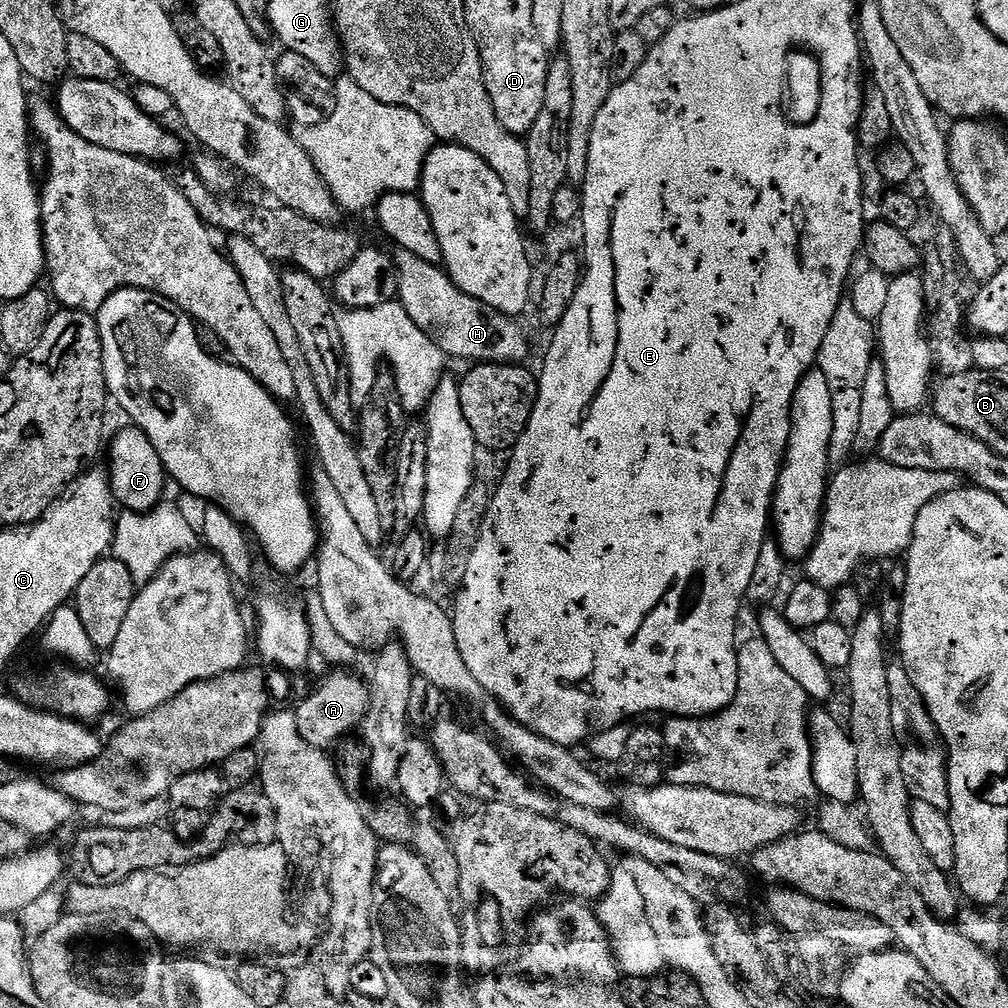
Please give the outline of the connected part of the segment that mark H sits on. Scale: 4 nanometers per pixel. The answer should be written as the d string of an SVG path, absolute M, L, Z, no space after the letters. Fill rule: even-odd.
M397 251L394 256L396 266L396 281L398 282L398 302L406 310L406 314L410 314L410 318L414 318L414 326L418 326L418 330L422 330L422 334L426 334L426 338L430 338L434 343L444 351L445 357L461 356L464 360L472 360L468 362L487 362L490 364L520 364L528 356L528 336L522 329L516 325L517 321L513 317L506 316L502 312L495 312L493 308L486 308L479 300L470 298L466 293L457 286L453 280L448 277L448 273L444 271L440 264L431 264L430 262L422 262L422 258L414 258L414 254L409 252Z

